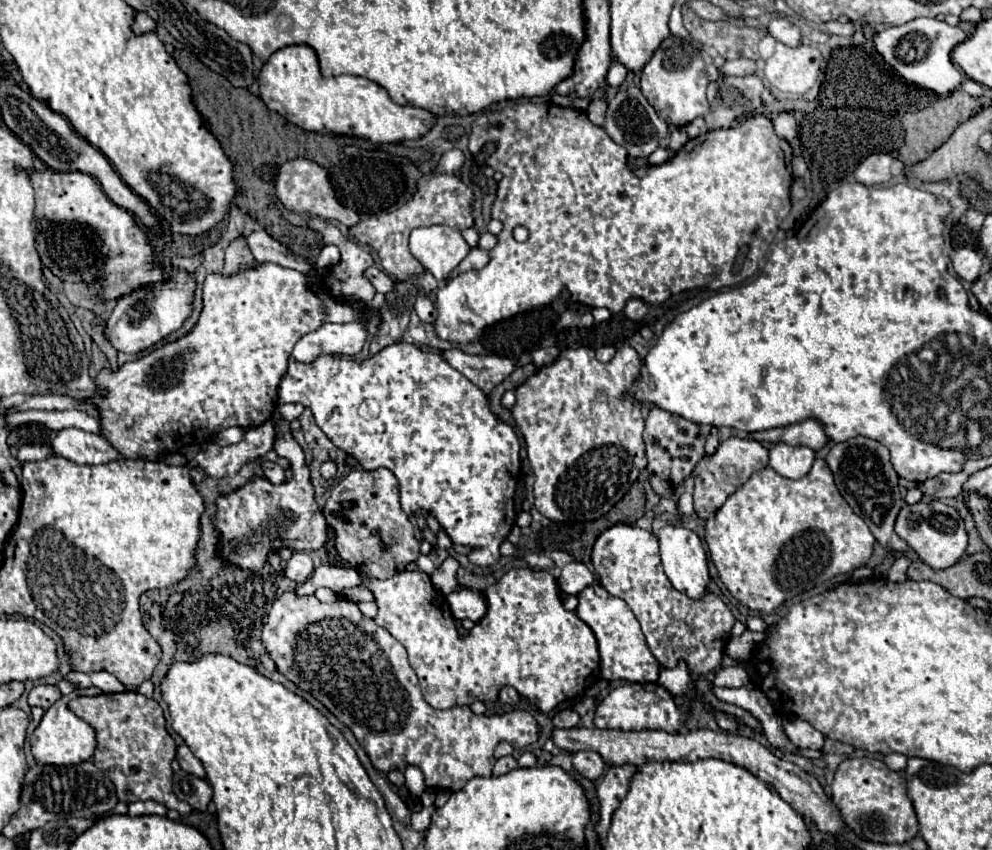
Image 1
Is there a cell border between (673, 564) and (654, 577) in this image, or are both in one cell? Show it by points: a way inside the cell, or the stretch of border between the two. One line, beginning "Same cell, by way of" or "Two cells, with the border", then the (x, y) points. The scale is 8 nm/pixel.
Two cells, with the border (655, 531), (660, 549), (661, 563), (671, 585), (677, 591), (688, 595), (691, 599), (700, 599), (700, 596), (703, 596), (708, 591)

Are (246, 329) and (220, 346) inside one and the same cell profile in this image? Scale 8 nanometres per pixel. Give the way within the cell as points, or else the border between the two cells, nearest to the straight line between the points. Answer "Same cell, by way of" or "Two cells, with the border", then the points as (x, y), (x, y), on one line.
Same cell, by way of (243, 344), (226, 344)

